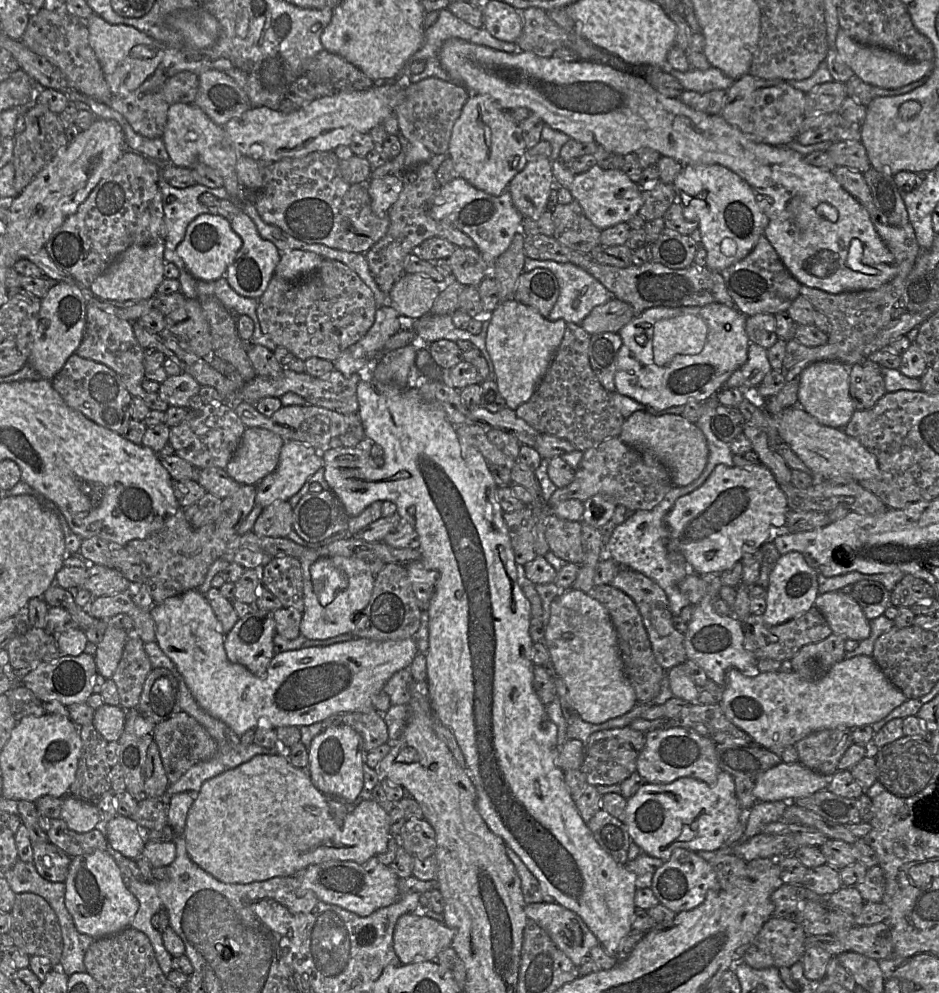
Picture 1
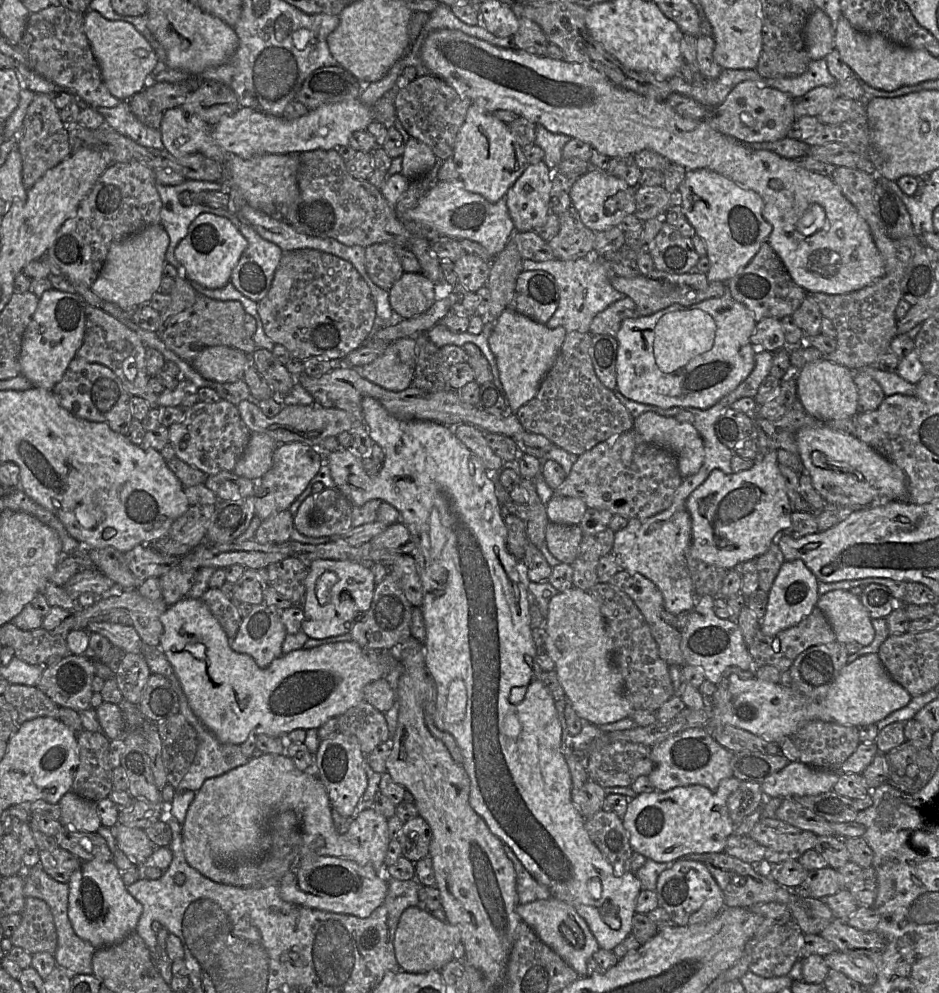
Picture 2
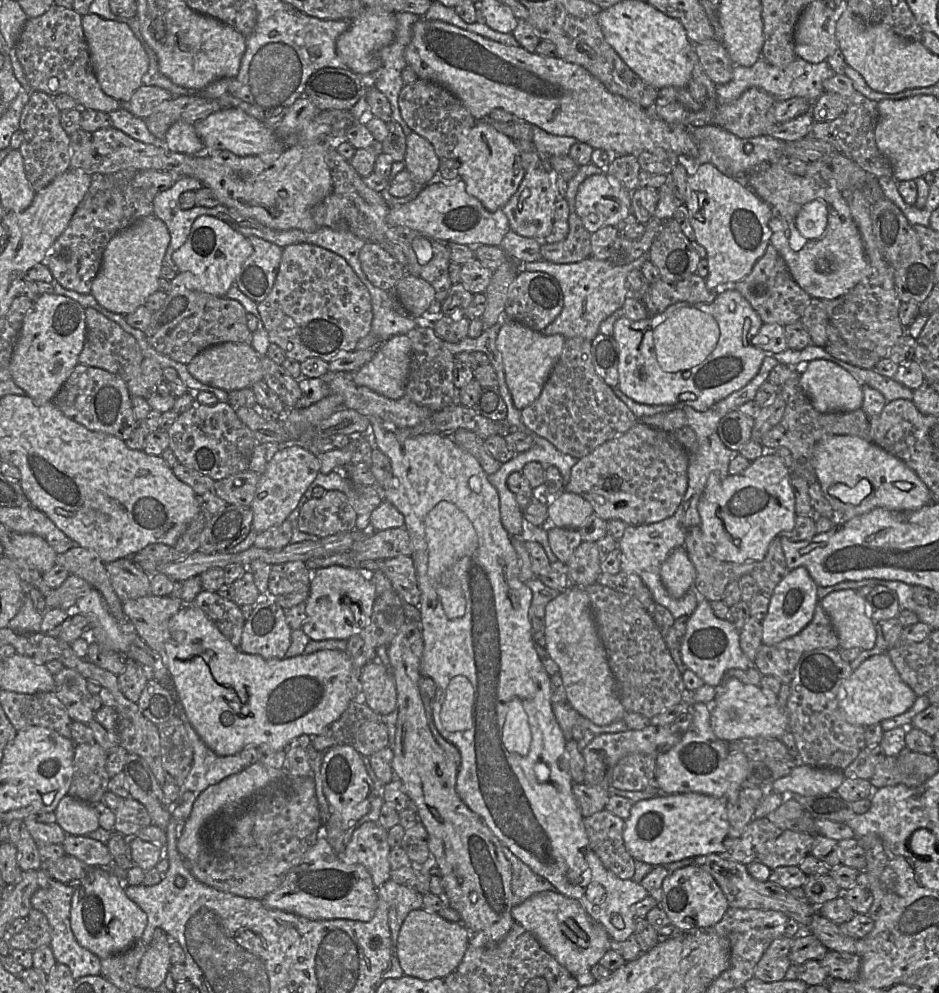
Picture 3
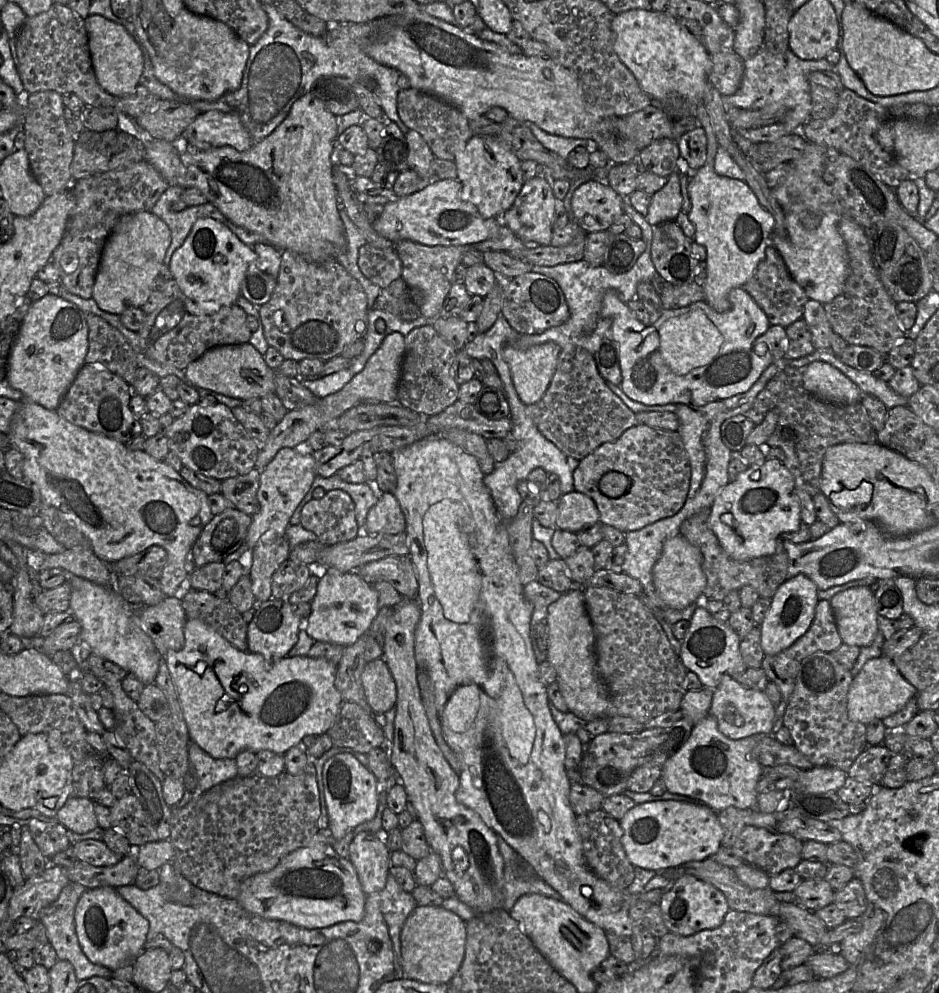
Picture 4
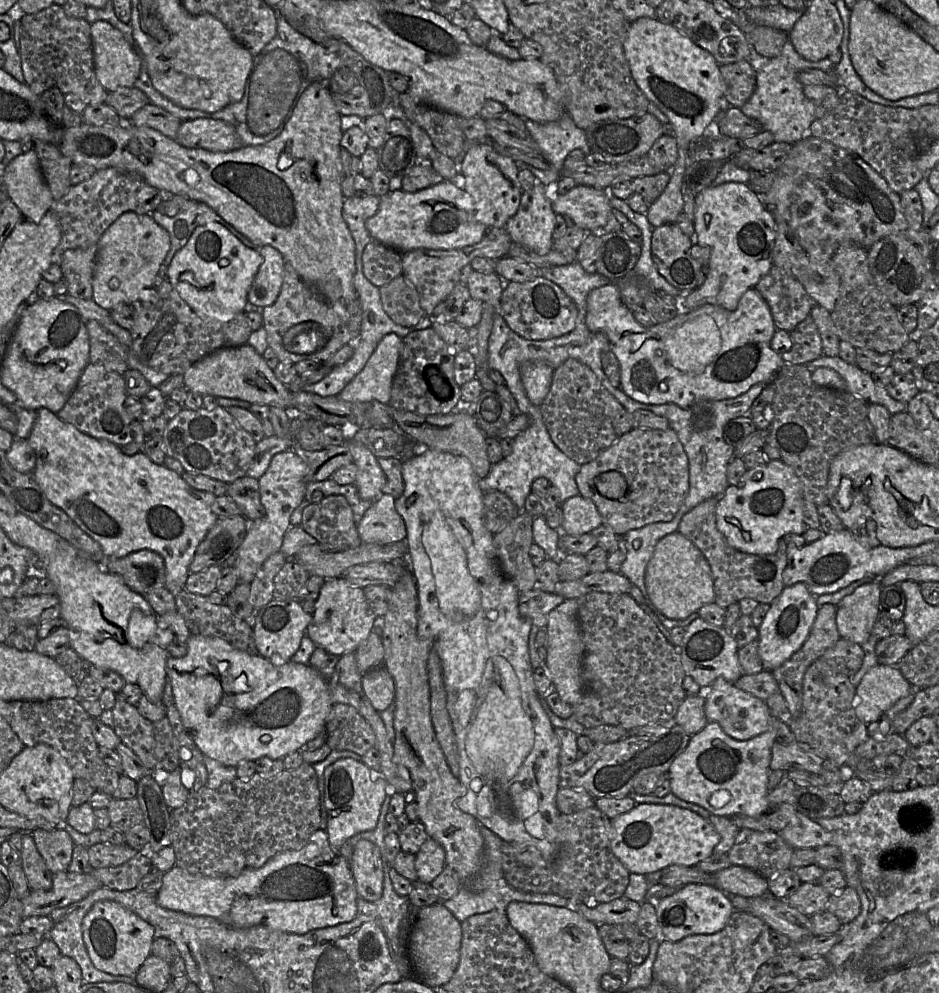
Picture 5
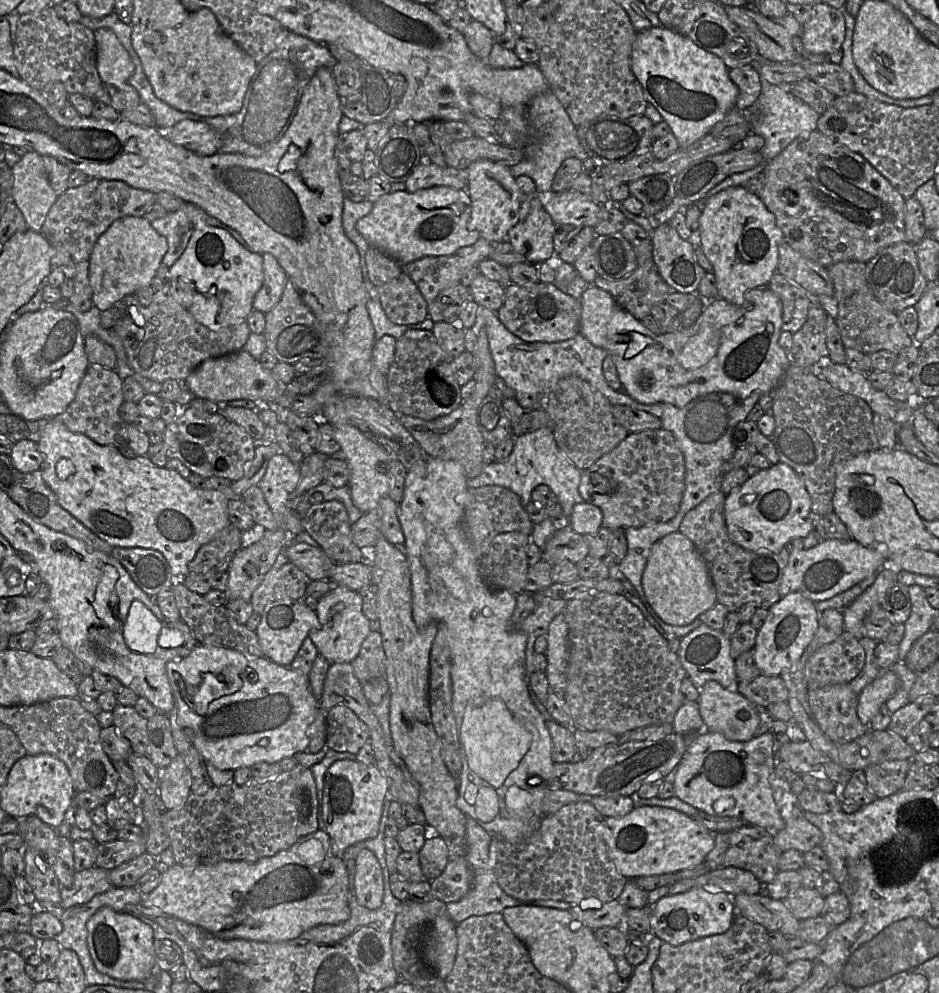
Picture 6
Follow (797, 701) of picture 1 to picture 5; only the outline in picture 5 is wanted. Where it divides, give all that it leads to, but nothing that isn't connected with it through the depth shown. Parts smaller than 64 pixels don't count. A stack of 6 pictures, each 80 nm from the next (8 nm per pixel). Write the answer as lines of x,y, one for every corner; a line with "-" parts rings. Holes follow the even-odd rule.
877,664
869,669
856,687
854,710
856,716
865,724
877,720
898,700
911,693
913,686
895,666
-
718,677
703,695
706,697
705,715
708,721
717,722
735,740
749,740
771,727
771,714
766,702
737,688
734,683
722,677

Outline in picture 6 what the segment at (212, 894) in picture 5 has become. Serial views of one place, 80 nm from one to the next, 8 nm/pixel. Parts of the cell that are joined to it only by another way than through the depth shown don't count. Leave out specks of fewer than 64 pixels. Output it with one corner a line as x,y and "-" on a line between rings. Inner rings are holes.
323,830
308,834
298,839
291,847
270,857
263,857
255,862
220,861
213,865
184,867
174,864
164,868
159,885
149,894
143,895
142,903
145,907
157,907
166,914
198,926
221,939
245,939
258,942
279,942
298,937
304,931
320,924
340,924
350,917
349,901
350,883
345,863
341,855
334,855
331,851
331,839

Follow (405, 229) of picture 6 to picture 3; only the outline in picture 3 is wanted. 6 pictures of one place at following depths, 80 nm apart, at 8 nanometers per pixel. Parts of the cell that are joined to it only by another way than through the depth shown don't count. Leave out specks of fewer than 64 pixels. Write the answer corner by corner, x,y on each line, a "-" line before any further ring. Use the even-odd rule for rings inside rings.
459,177
426,186
413,200
391,206
387,223
414,229
443,243
455,242
470,247
483,244
499,246
511,230
503,209
493,212
487,210
477,198
466,191
465,183

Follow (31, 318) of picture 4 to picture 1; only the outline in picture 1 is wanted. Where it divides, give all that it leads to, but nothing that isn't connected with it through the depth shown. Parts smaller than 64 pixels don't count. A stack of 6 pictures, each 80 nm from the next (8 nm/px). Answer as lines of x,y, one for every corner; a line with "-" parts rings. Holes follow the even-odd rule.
58,282
41,300
41,308
32,327
32,345
28,362
43,379
52,381
67,359
79,347
86,326
87,302
76,286

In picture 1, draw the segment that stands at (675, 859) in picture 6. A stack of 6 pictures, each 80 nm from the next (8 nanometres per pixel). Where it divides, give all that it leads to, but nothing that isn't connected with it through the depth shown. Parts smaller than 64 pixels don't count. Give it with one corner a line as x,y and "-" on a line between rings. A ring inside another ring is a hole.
722,770
714,785
691,777
668,784
646,783
627,800
625,825
631,841
644,853
667,861
677,848
693,852
722,848
743,812
736,796
734,777

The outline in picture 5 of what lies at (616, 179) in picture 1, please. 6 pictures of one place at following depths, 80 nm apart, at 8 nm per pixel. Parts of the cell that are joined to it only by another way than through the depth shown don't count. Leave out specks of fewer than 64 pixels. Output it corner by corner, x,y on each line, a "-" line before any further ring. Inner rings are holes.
577,185
566,194
553,195
552,208
556,214
569,216
580,228
601,236
600,231
613,210
608,192

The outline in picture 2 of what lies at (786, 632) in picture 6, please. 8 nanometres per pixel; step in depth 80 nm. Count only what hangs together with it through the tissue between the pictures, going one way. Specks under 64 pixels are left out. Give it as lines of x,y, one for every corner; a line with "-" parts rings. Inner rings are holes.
802,560
785,561
768,592
765,615
760,620
760,630
767,636
797,625
816,607
819,599
818,579

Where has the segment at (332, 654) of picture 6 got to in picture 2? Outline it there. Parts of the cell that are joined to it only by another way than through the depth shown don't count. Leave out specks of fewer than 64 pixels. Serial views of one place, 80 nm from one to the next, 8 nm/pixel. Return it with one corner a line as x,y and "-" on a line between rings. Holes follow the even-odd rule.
315,560
305,581
304,620
301,630
310,639
325,639
351,632
354,624
370,609
376,584
371,568
344,560

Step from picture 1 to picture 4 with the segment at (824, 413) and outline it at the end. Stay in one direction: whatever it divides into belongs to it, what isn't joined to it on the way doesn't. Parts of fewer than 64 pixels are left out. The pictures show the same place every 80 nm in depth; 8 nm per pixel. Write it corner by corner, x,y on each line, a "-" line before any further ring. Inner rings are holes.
826,362
810,363
803,373
803,383
806,390
828,403
850,405
862,398
858,386

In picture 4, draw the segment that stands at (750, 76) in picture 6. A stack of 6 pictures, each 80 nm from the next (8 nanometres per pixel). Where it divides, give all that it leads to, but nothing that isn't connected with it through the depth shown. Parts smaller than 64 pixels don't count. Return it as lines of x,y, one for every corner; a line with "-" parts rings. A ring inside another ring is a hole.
734,51
710,55
711,71
708,82
721,95
732,95
740,87
744,74
744,60

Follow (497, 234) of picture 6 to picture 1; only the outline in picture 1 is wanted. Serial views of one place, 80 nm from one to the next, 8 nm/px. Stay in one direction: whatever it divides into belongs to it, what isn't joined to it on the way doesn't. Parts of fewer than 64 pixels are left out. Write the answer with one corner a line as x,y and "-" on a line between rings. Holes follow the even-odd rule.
471,94
453,126
448,157
455,170
475,188
498,196
527,164
527,150
521,130
511,116
490,95

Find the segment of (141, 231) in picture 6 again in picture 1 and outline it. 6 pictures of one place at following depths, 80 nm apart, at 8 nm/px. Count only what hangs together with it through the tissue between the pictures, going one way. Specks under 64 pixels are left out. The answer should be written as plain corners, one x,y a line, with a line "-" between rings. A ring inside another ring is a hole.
166,240
126,249
89,287
98,298
112,301
144,300
155,296
164,278

